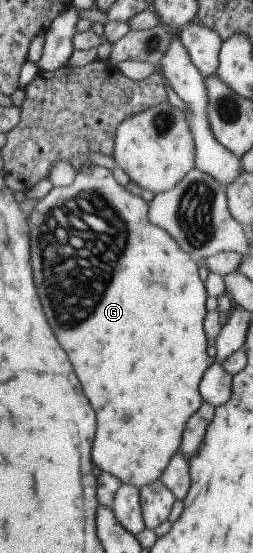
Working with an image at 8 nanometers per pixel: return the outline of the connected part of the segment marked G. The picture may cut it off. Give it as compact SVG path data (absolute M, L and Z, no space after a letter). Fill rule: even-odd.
M82 163L78 171L73 171L73 181L66 186L53 186L41 199L29 215L31 223L31 267L33 267L33 279L35 287L43 305L43 313L47 317L47 323L51 325L51 331L55 333L61 349L67 353L69 363L83 387L83 393L93 407L97 415L97 431L91 447L91 459L93 465L105 473L115 475L120 483L127 483L139 488L159 480L159 475L167 467L171 455L178 451L179 435L185 427L187 417L195 413L203 401L197 393L197 383L201 375L212 359L205 353L206 335L203 335L203 317L205 317L205 292L204 283L199 279L198 264L194 262L185 251L177 247L177 243L163 233L159 227L151 225L147 219L147 204L140 196L132 195L124 186L120 186L112 175L112 170L105 167Z

